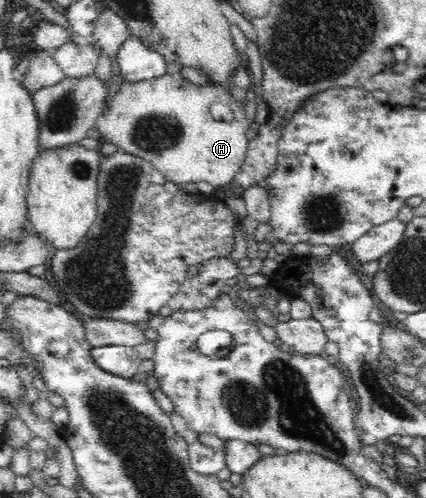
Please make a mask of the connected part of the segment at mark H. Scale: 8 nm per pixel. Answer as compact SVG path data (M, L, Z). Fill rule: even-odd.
M167 72L148 80L123 82L103 113L97 117L94 127L100 137L113 143L118 151L149 161L167 181L175 184L207 182L217 190L229 185L241 170L250 142L245 136L250 123L243 106L225 88L213 83L193 84L179 72ZM213 103L230 107L233 119L229 122L214 119L209 110Z

